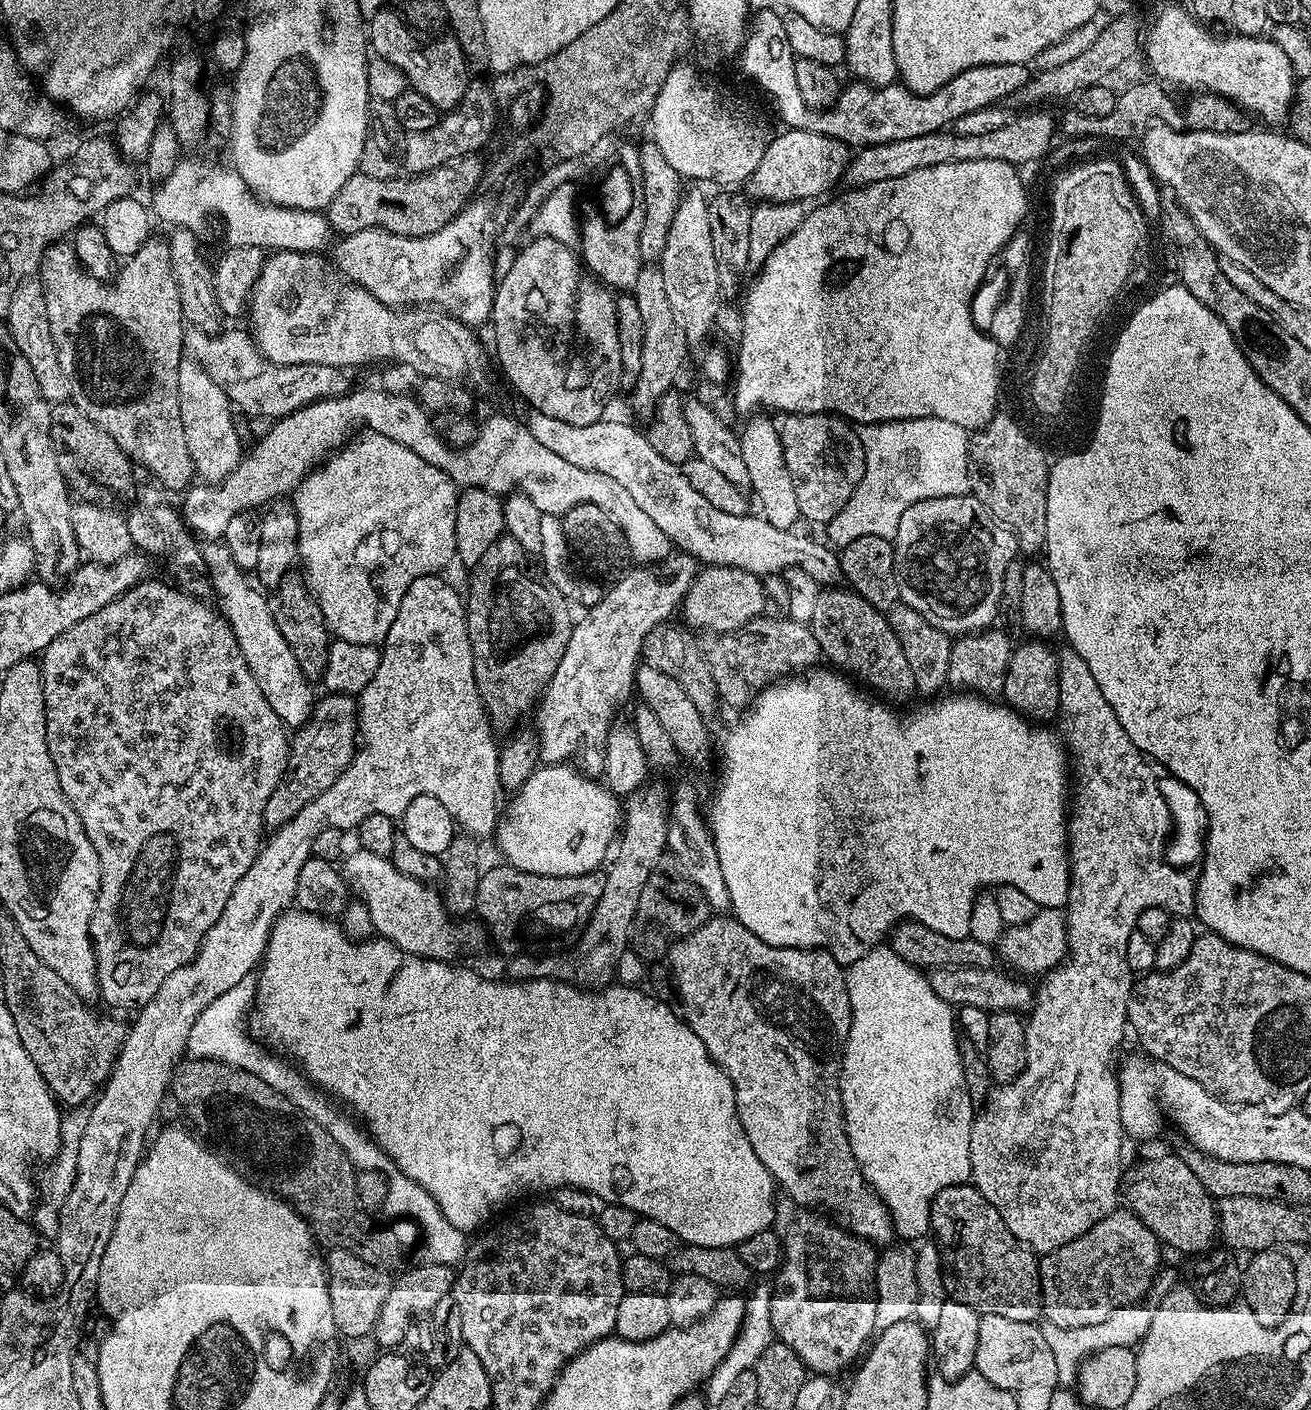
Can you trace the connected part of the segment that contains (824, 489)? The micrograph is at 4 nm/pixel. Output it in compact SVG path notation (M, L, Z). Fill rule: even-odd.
M833 413L783 417L779 431L784 460L796 486L799 512L806 521L827 525L840 513L860 485L865 472L865 452L859 431Z

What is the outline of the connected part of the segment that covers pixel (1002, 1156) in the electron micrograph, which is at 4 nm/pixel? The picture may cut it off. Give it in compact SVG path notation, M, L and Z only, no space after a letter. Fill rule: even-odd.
M1065 647L1059 653L1058 682L1060 683L1060 710L1059 719L1064 719L1064 732L1062 739L1070 757L1070 776L1074 781L1074 791L1070 796L1070 815L1068 817L1068 858L1070 861L1070 883L1068 886L1068 902L1066 915L1068 918L1068 954L1063 964L1053 968L1039 981L1034 992L1032 1011L1027 1017L1024 1029L1026 1030L1026 1066L1018 1078L1010 1084L1000 1084L993 1087L984 1106L975 1113L970 1134L970 1166L972 1167L971 1183L976 1189L1002 1213L1002 1220L1026 1248L1037 1254L1047 1254L1074 1242L1086 1230L1090 1230L1102 1218L1111 1212L1117 1211L1116 1199L1122 1196L1122 1180L1120 1184L1120 1155L1124 1152L1126 1133L1120 1117L1120 1081L1114 1061L1117 1059L1116 1047L1124 1040L1124 1028L1129 1027L1128 1003L1132 1000L1134 991L1134 973L1126 962L1126 942L1130 942L1130 934L1136 931L1138 914L1147 908L1161 908L1172 913L1176 918L1188 918L1196 911L1196 890L1193 877L1188 877L1187 871L1171 868L1165 860L1165 848L1170 841L1173 831L1170 810L1167 809L1166 800L1159 789L1158 773L1150 763L1149 757L1130 742L1130 734L1122 730L1122 722L1118 722L1118 714L1110 712L1110 702L1106 702L1102 690L1098 690L1098 682L1094 682L1094 674L1090 674L1090 666L1078 658L1072 648Z

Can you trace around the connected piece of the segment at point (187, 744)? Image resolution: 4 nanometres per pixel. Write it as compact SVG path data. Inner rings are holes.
M148 583L137 584L98 614L92 614L90 618L78 622L78 626L63 632L51 646L44 649L39 661L45 686L46 744L50 758L58 770L62 794L66 794L74 806L86 830L86 838L90 838L100 863L100 893L94 918L90 922L92 949L96 955L96 981L100 984L99 999L105 1000L112 1008L132 1008L131 1010L150 1002L150 998L158 994L158 986L162 986L162 982L166 982L174 970L186 966L195 958L210 926L218 922L218 914L222 914L226 902L230 902L230 894L234 894L238 878L250 870L254 858L260 853L262 837L266 832L266 802L270 802L270 794L274 794L288 768L290 747L289 729L263 697L254 675L247 668L246 659L239 652L238 642L235 641L228 621L215 607L210 608L204 604L206 602L203 599L187 594L179 587L167 588L164 584ZM84 684L92 684L92 692L108 692L108 696L84 700L84 692L88 692ZM156 688L200 688L200 696L208 696L208 700L164 700L164 696L156 696ZM128 692L132 692L136 700L128 700ZM224 724L233 724L240 735L240 749L237 752L227 752L224 749L224 740L220 737L224 732Z

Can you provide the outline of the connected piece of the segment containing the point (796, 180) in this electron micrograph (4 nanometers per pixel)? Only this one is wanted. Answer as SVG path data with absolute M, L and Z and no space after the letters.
M797 128L781 133L781 136L773 135L769 139L766 154L762 154L762 162L758 162L758 170L754 170L746 182L747 195L752 195L753 201L774 204L791 200L808 202L811 196L826 191L839 176L841 179L847 173L850 148L838 138Z

